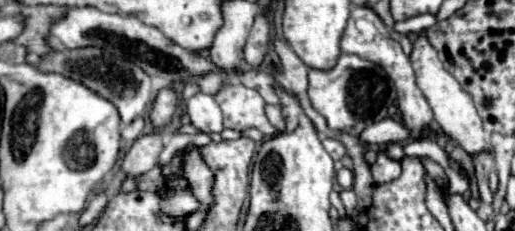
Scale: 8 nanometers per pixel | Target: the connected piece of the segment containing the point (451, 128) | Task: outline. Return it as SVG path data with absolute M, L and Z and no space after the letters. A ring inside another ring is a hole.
M419 35L415 39L413 53L411 53L409 59L411 59L411 65L413 65L415 75L417 75L417 87L425 95L429 107L433 109L435 121L439 123L443 133L447 137L455 139L461 145L461 149L465 153L469 153L471 157L477 157L479 153L489 153L491 149L489 149L487 137L483 133L483 123L481 123L481 119L475 111L471 95L467 95L467 91L463 91L463 87L459 87L455 77L443 69L443 63L439 61L439 55L437 55L435 47L431 47L431 43L425 35Z

